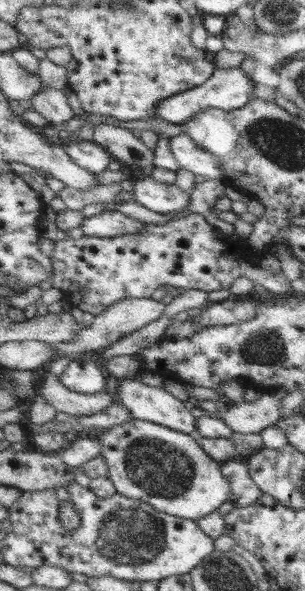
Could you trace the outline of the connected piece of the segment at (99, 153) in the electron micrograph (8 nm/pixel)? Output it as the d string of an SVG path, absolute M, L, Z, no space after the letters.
M77 140L67 145L66 149L70 158L92 173L104 173L115 159L114 155L94 141Z

